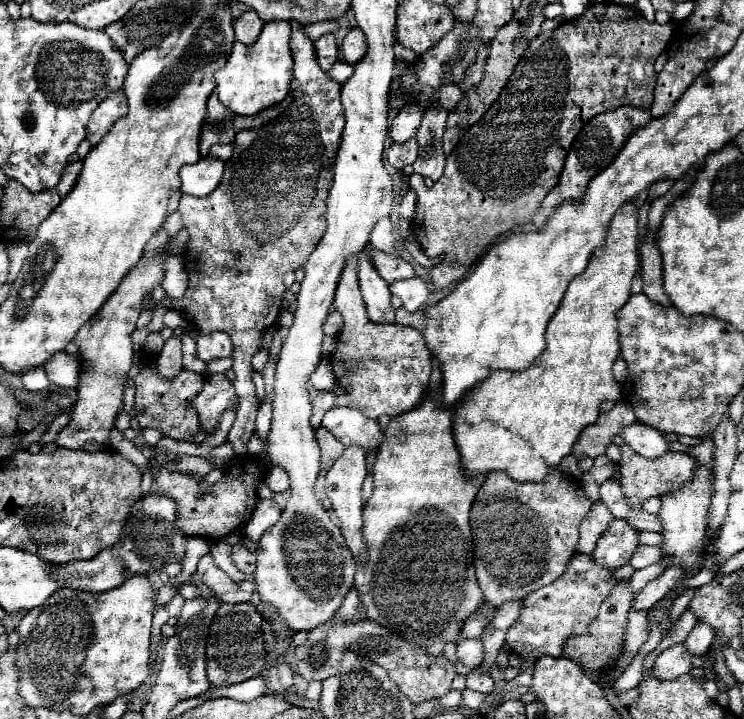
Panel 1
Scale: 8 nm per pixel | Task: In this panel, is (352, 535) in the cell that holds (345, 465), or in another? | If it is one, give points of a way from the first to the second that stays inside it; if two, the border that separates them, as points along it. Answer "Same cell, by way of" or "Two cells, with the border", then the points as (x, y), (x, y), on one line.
Same cell, by way of (352, 518)

